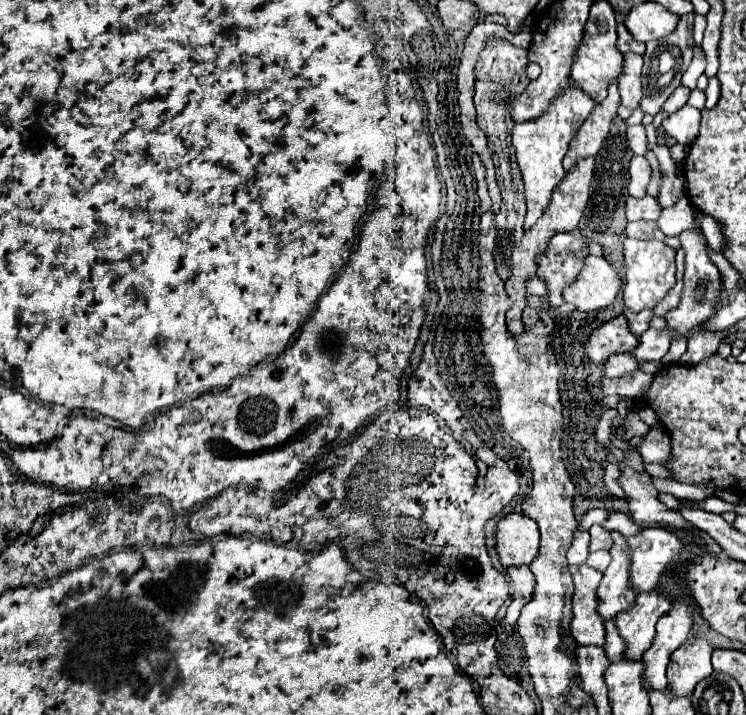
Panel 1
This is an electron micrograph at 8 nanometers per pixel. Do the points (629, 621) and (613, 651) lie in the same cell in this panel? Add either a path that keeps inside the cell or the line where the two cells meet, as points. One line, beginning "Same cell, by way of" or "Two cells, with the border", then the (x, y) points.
Two cells, with the border (615, 619), (617, 631), (619, 632), (621, 639), (624, 639), (625, 642), (625, 650), (623, 653), (623, 657), (625, 659)

